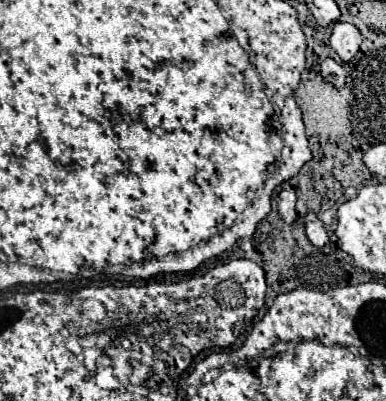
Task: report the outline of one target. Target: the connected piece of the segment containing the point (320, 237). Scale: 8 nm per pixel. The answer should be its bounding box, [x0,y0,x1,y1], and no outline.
[305,212,329,248]

